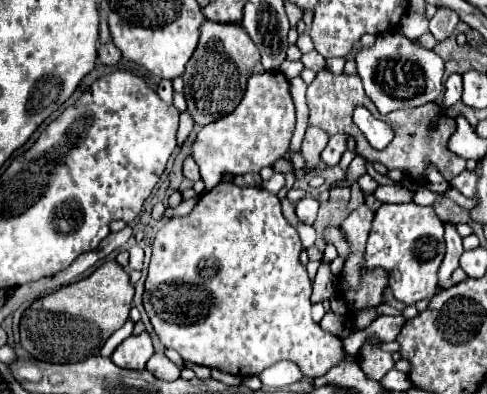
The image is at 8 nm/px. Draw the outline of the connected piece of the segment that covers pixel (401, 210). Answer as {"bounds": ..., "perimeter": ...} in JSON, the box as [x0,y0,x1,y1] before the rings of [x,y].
{"bounds":[364,203,444,305],"perimeter":[[[384,203],[374,213],[364,269],[384,269],[388,275],[388,287],[394,297],[406,305],[414,305],[420,299],[432,297],[438,291],[436,271],[444,257],[444,223],[438,219],[434,207],[422,207],[416,203],[390,205]]]}

